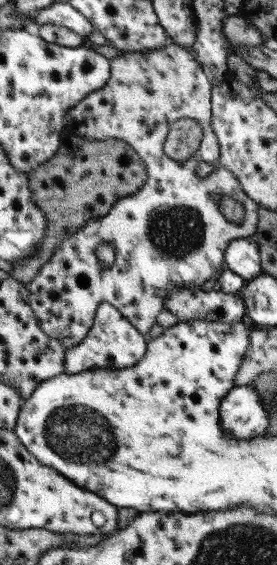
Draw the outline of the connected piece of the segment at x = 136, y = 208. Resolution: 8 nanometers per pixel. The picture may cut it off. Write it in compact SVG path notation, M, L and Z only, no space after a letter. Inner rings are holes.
M168 43L156 50L124 52L109 59L110 76L102 88L87 93L62 117L66 123L66 134L82 135L92 140L114 138L125 141L146 167L146 180L136 192L118 198L105 216L88 220L74 235L62 240L53 255L27 283L29 307L36 317L36 324L46 336L58 340L64 349L82 341L92 325L95 310L101 302L109 303L141 334L148 332L155 317L162 311L164 299L172 289L199 288L224 266L224 253L232 239L252 236L257 231L258 204L242 191L236 177L217 163L219 147L210 128L211 84L204 76L196 59L178 45ZM178 118L190 118L202 128L198 149L186 160L170 159L163 152L163 143L169 124ZM198 163L212 163L214 169L205 177L196 174ZM220 195L236 198L244 208L245 222L230 223L218 209ZM100 242L110 242L114 251L114 262L104 270L95 259L93 250Z

